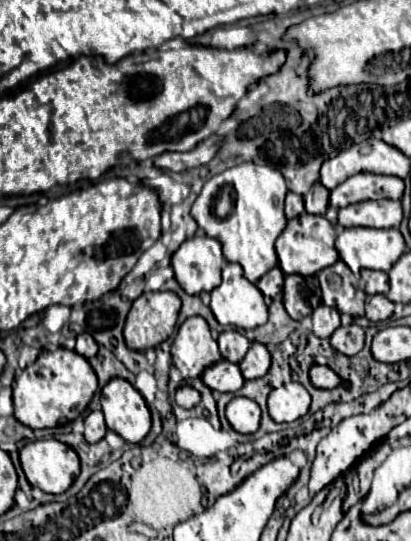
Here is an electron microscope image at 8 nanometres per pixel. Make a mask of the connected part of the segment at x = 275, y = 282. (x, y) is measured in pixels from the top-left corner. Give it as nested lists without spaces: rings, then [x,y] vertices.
[[[274,267],[270,269],[258,283],[256,287],[266,295],[266,297],[274,297],[282,291],[282,283],[284,283],[284,273],[280,267]]]

